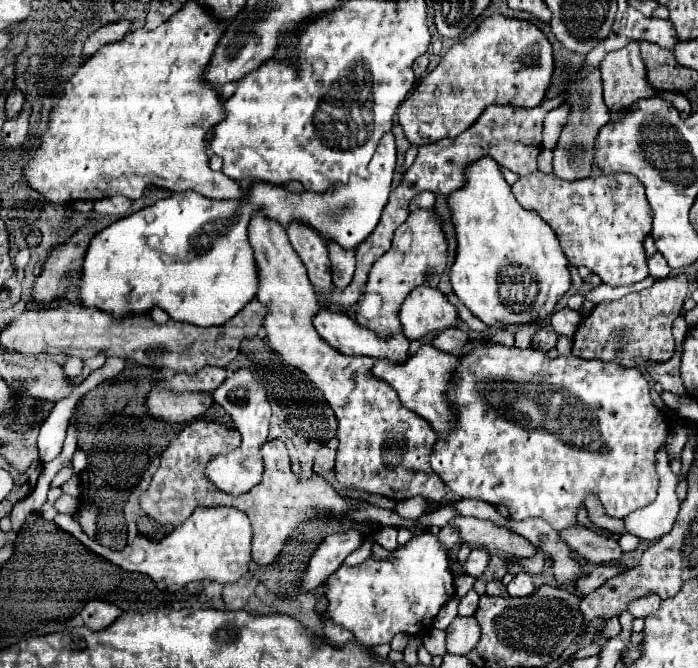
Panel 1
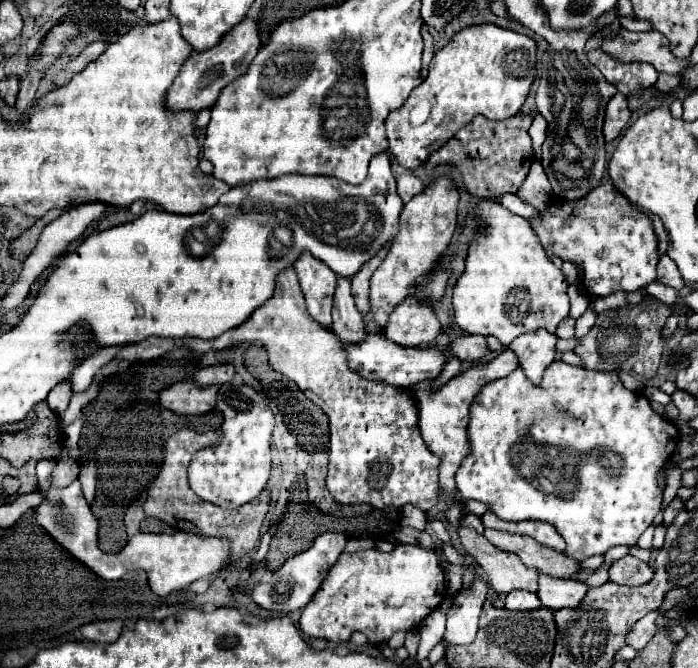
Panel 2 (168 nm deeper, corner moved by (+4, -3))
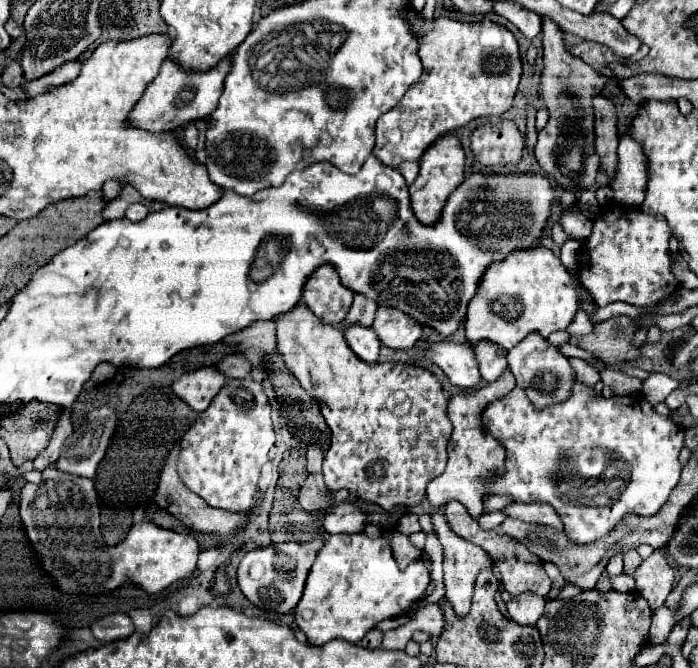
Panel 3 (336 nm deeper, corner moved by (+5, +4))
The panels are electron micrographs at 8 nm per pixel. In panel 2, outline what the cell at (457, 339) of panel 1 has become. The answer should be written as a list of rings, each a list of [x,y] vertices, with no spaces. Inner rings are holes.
[[[462,335],[450,345],[450,355],[460,357],[460,361],[464,363],[478,363],[488,353],[490,349],[486,345],[486,337],[482,335]]]

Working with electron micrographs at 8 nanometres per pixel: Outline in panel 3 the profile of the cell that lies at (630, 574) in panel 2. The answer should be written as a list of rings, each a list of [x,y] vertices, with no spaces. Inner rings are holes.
[[[655,550],[629,576],[635,580],[635,588],[641,594],[645,594],[645,600],[649,602],[653,612],[663,606],[663,602],[665,602],[667,594],[673,590],[673,582],[675,582],[675,570],[671,568],[671,564],[667,562],[667,558],[661,550]]]

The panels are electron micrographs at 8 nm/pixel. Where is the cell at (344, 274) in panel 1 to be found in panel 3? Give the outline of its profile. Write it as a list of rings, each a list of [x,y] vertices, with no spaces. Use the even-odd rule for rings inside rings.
[[[359,322],[345,326],[345,340],[349,348],[365,362],[377,362],[379,356],[379,338],[369,326],[361,326]]]

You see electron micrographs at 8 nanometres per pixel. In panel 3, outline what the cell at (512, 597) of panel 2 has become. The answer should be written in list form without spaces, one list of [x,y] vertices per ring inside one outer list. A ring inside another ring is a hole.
[[[519,594],[507,602],[507,612],[513,622],[523,626],[533,626],[543,616],[543,606],[545,600],[541,596]]]

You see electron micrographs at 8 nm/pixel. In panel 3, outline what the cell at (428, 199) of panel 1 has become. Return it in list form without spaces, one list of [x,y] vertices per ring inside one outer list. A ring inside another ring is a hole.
[[[403,162],[399,168],[399,174],[405,178],[407,186],[411,186],[419,174],[419,162]]]

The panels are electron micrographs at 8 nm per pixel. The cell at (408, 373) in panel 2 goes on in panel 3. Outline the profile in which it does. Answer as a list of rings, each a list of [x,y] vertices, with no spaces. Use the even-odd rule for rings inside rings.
[[[449,340],[433,342],[421,350],[421,360],[431,360],[447,374],[451,384],[459,388],[473,388],[481,378],[475,354],[471,354],[471,344],[455,344]]]

